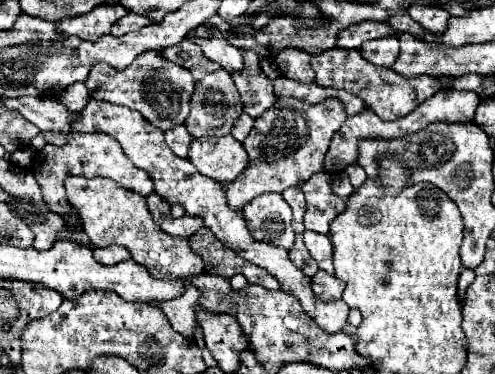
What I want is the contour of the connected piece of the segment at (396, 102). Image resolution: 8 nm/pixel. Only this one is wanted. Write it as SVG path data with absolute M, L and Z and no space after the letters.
M332 48L332 50L320 52L312 60L312 68L316 72L316 84L342 88L346 92L352 92L354 96L362 98L366 102L366 106L376 112L378 118L382 118L386 122L398 120L400 116L406 116L418 104L428 100L428 96L434 96L436 92L444 90L444 86L440 84L438 78L418 76L416 80L408 80L408 78L402 78L400 74L392 72L390 68L374 66L360 54L360 50Z

